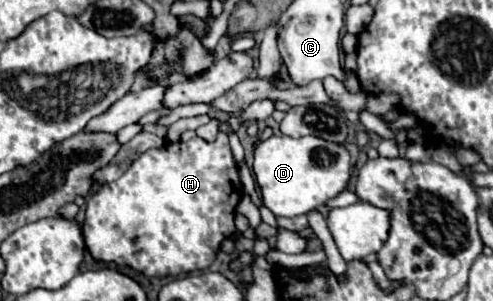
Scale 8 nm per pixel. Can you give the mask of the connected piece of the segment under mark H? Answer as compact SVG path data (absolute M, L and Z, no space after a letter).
M218 132L214 142L206 142L202 138L192 138L190 142L166 142L162 148L152 148L146 150L144 154L140 154L138 160L134 160L130 164L130 168L114 182L110 184L102 184L98 188L98 192L94 192L86 204L86 220L84 220L84 238L86 238L86 248L90 250L90 254L96 260L104 260L104 262L116 262L116 264L126 264L130 268L134 268L136 272L142 272L144 276L156 276L156 278L164 278L164 276L178 276L178 274L186 274L186 272L198 272L198 270L206 270L214 260L216 254L220 250L222 240L230 238L236 232L234 226L234 214L236 214L236 206L242 200L244 188L240 184L240 176L238 176L238 164L232 158L232 150L230 150L230 142L228 142L228 134Z

